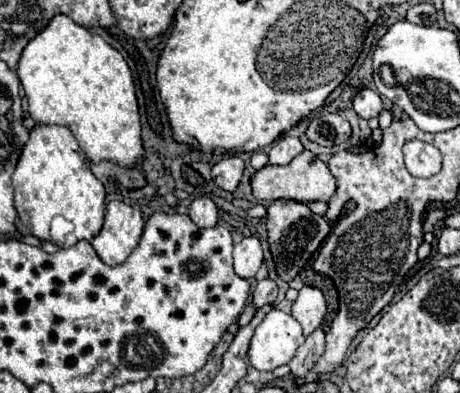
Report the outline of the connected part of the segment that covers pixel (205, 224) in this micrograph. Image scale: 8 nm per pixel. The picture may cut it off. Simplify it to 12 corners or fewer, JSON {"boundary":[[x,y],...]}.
{"boundary":[[195,198],[189,218],[199,228],[217,226],[211,198]]}

